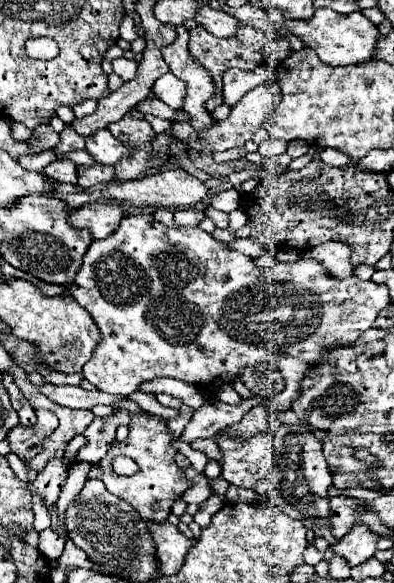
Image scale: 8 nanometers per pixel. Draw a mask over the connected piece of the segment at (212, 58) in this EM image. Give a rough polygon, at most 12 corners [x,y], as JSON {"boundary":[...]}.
{"boundary":[[246,23],[230,39],[202,27],[190,31],[190,53],[212,69],[222,103],[226,69],[250,71],[264,63],[270,37]]}

